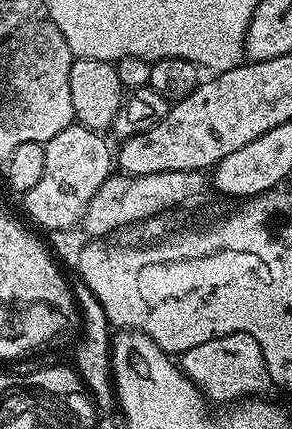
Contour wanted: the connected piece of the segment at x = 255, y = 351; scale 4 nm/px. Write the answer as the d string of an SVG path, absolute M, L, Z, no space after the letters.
M246 333L219 335L219 339L199 343L199 347L191 347L191 351L180 354L179 364L210 402L237 403L260 394L257 392L267 385L263 351Z

